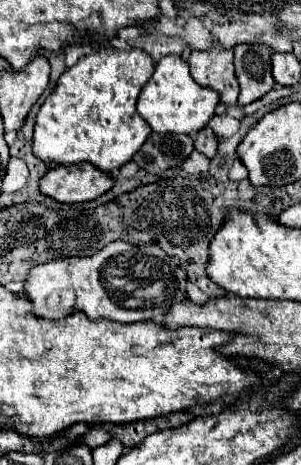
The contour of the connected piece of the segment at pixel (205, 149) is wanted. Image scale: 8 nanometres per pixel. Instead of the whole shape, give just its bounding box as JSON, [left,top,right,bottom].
[195,126,217,158]

